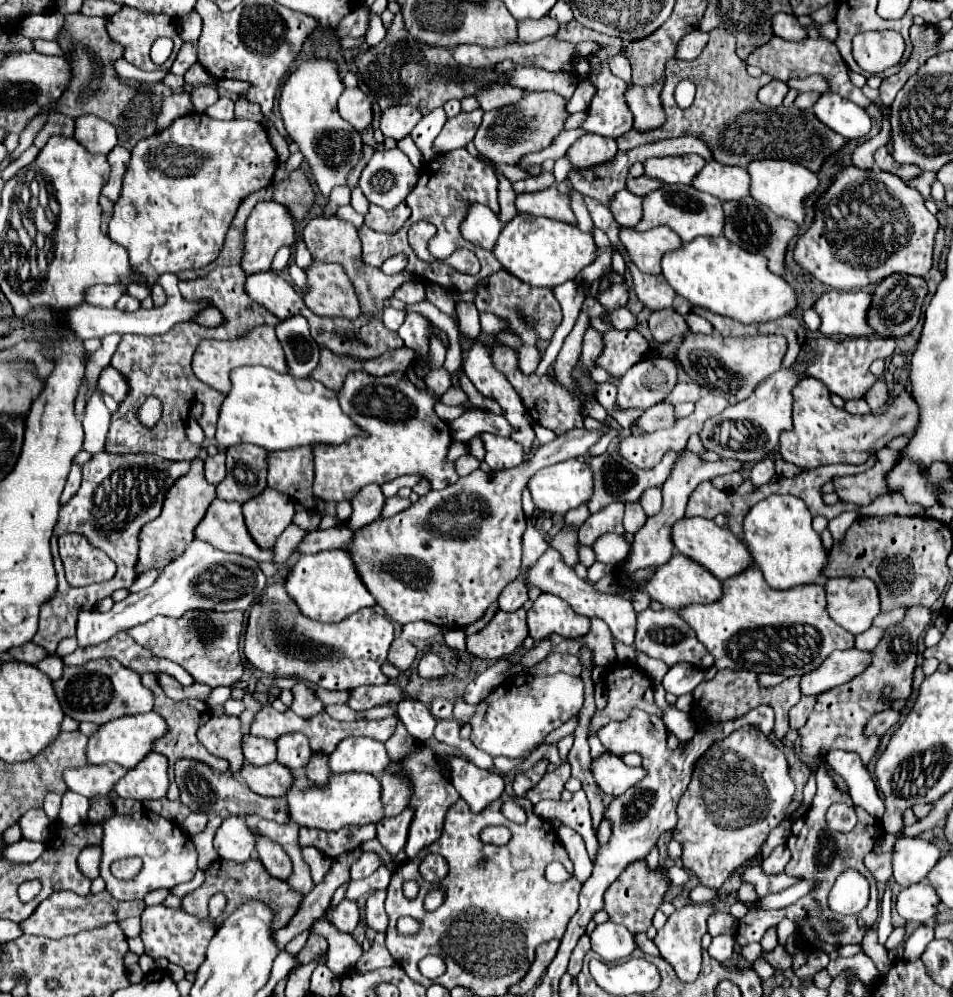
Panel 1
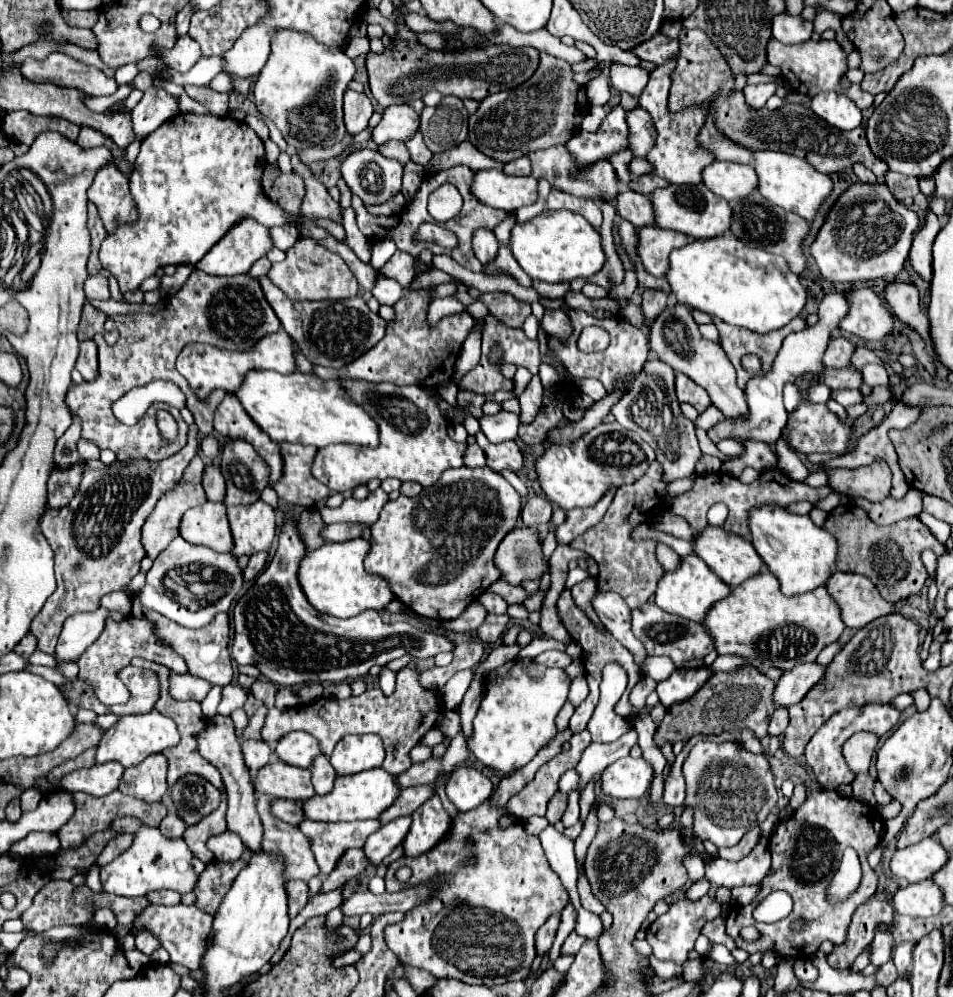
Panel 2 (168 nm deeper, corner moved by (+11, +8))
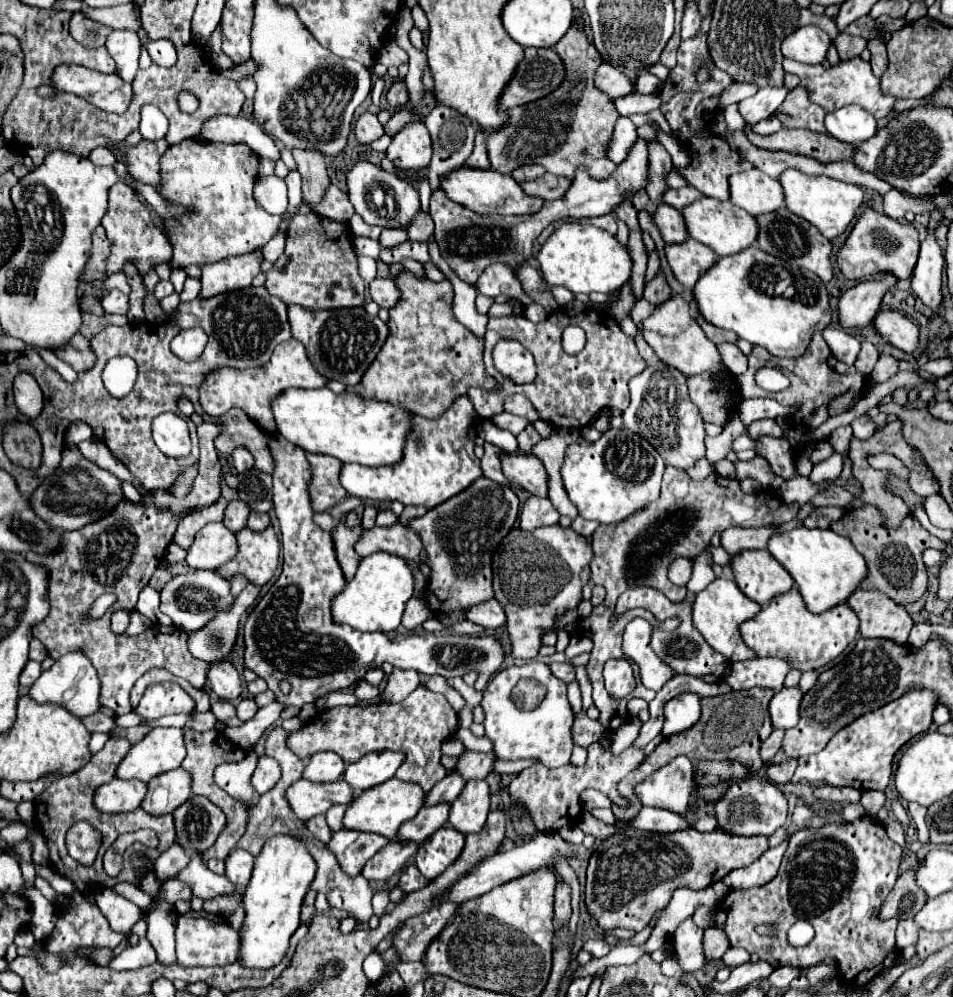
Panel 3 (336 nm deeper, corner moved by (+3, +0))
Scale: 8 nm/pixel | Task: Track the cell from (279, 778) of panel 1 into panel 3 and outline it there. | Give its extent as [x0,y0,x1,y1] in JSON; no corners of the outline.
[286,779,354,821]

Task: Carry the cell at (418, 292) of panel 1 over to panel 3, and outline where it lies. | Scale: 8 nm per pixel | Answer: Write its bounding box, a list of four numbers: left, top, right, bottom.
[368,279,400,309]

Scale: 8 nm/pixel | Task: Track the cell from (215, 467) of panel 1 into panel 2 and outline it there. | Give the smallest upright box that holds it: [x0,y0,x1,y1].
[202,465,226,501]

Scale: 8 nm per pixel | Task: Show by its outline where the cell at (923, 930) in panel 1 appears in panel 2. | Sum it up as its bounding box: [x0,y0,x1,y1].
[894,941,914,977]

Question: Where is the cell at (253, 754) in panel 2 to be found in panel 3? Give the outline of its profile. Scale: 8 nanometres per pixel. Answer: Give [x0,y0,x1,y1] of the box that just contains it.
[250,755,280,795]

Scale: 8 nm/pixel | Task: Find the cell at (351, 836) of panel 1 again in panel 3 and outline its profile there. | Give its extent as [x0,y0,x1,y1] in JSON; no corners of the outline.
[328,829,386,875]

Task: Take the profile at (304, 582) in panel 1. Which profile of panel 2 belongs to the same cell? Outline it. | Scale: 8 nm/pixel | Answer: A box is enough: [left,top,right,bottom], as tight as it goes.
[298,537,394,619]

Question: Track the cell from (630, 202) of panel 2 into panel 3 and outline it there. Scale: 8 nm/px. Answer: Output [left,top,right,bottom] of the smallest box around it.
[652,203,688,245]

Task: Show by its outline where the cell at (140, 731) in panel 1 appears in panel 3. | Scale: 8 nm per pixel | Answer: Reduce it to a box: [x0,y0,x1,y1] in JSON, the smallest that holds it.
[118,727,186,783]

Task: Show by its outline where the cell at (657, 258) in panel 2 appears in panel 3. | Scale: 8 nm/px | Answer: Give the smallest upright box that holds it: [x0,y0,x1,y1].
[666,239,718,289]

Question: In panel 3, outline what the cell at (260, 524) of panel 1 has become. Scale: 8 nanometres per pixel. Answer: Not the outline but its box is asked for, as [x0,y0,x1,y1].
[216,525,280,587]

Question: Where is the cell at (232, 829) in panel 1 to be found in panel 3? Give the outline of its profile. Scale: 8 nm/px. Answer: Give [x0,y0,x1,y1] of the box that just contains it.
[226,849,254,887]

